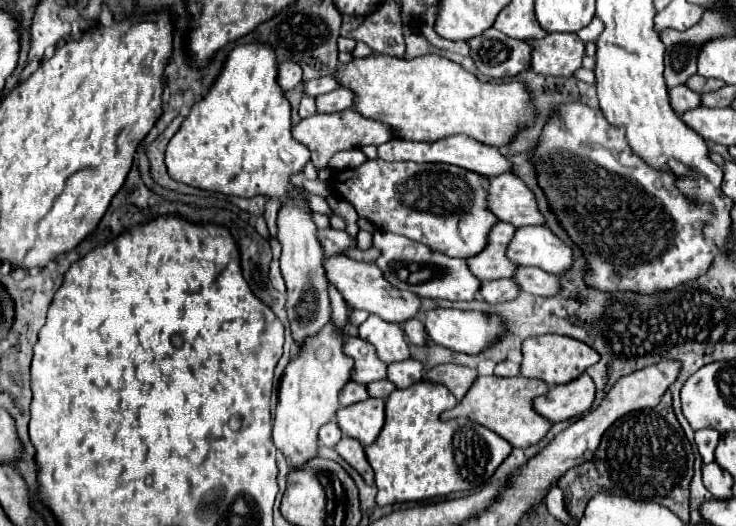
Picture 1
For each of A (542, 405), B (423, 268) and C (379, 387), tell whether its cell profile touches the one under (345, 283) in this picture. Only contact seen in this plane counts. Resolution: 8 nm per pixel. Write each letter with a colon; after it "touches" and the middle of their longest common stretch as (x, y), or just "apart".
A: apart
B: touches (394, 285)
C: apart

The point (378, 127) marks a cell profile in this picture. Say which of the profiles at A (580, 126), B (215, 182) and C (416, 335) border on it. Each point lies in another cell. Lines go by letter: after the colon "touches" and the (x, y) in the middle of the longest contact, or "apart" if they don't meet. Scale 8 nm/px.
A: apart
B: touches (300, 142)
C: apart

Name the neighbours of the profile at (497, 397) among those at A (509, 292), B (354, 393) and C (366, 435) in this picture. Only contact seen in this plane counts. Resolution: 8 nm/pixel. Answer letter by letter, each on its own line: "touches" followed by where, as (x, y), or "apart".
A: apart
B: apart
C: apart

